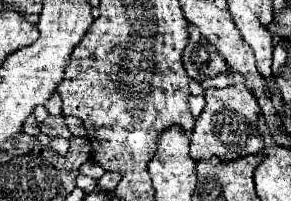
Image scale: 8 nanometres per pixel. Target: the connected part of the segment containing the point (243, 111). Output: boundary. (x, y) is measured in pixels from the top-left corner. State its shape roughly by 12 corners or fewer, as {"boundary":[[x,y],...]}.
{"boundary":[[245,84],[205,90],[189,156],[235,160],[263,150]]}

